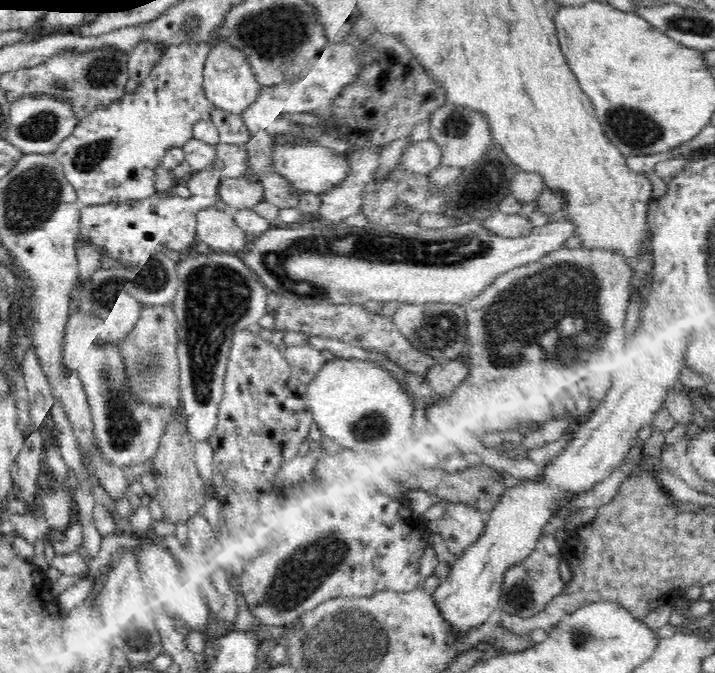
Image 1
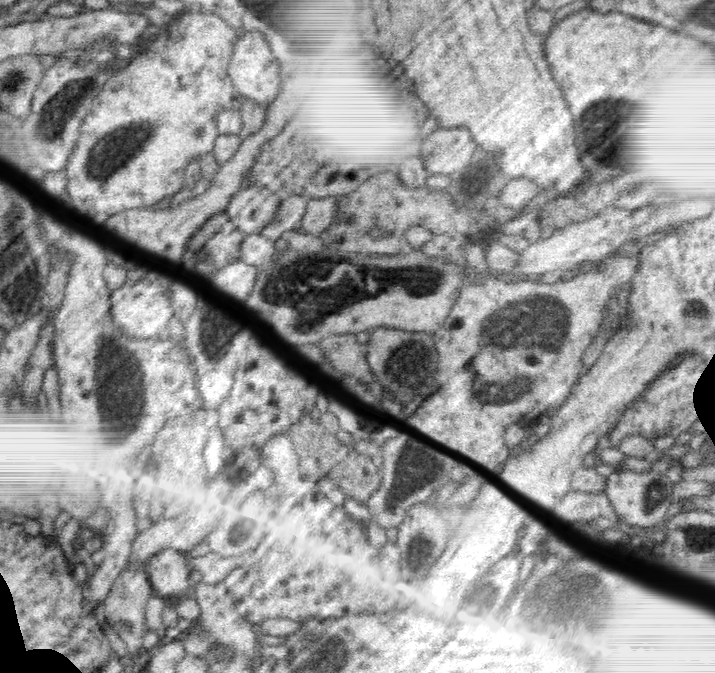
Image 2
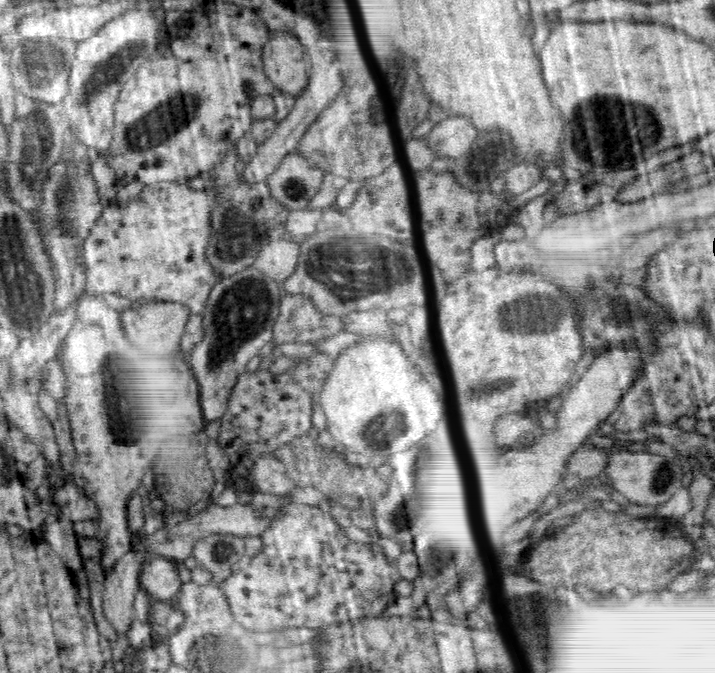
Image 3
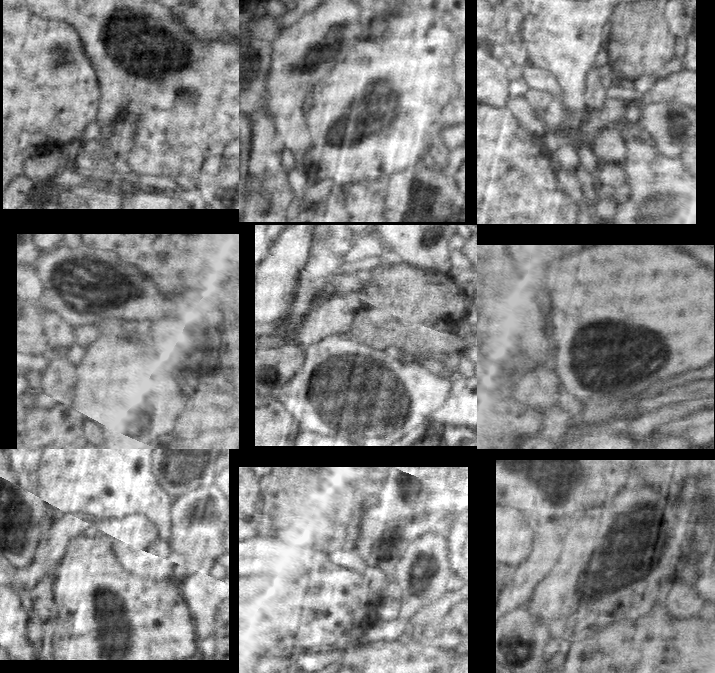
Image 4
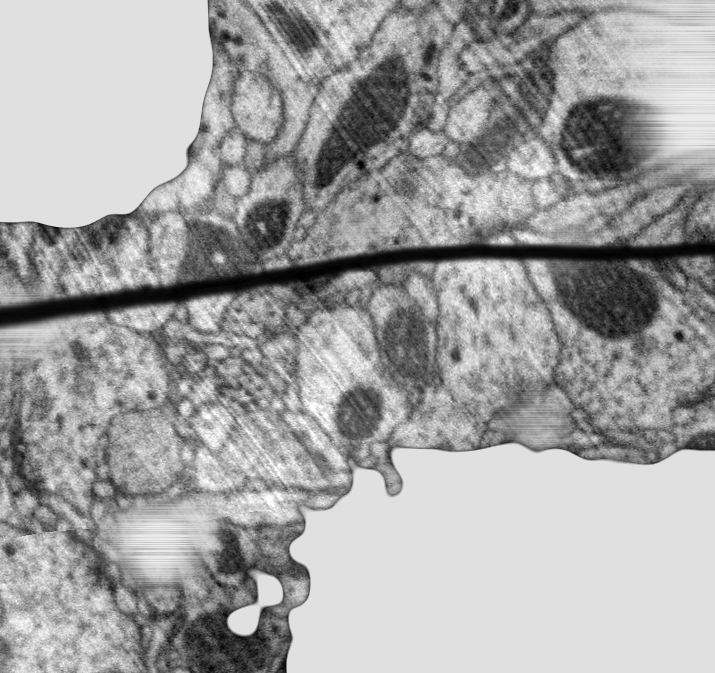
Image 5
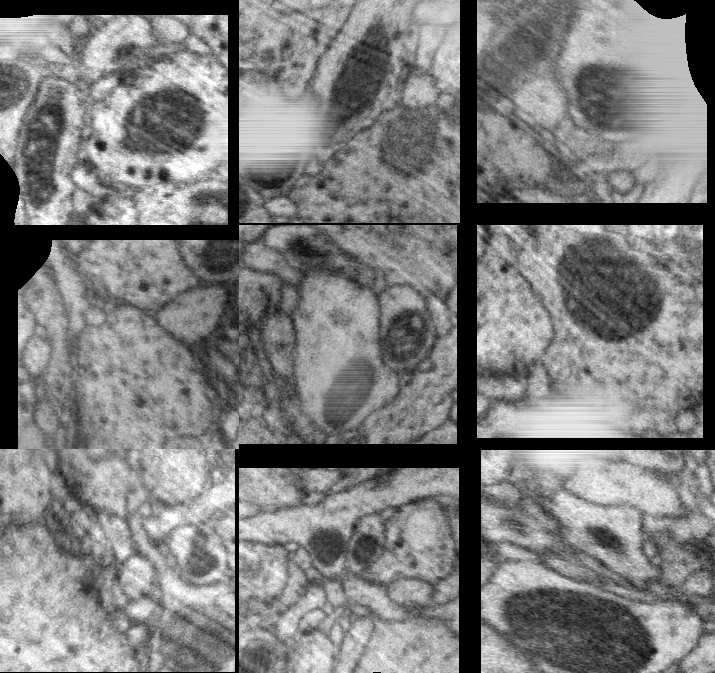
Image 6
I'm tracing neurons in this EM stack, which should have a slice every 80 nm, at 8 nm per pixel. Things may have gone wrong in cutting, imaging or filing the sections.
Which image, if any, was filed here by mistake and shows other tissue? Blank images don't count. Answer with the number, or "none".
none

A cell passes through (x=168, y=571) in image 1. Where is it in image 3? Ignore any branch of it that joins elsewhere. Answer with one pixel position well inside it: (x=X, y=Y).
(x=159, y=577)

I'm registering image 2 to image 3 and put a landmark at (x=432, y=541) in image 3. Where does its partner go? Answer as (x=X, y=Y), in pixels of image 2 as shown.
(x=406, y=535)

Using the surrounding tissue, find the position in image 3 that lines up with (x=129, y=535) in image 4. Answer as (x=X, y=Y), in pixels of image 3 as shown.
(x=168, y=320)

